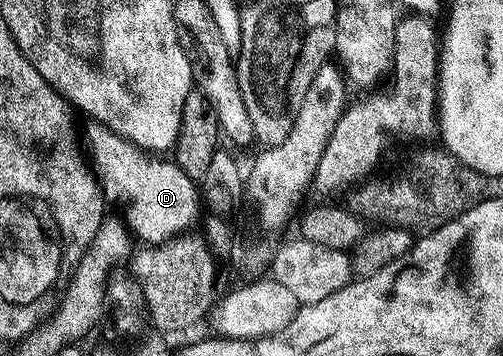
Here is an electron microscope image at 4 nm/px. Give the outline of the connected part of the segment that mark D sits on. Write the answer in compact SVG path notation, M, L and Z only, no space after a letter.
M100 127L95 130L96 138L92 141L92 153L96 156L94 161L94 172L102 186L102 192L109 202L117 201L120 205L128 208L126 224L141 242L156 245L175 238L182 229L196 217L196 205L198 209L198 185L191 181L180 168L175 160L155 161L155 156L149 155L138 145L133 145L126 138L120 137L116 133L111 133L108 129Z

